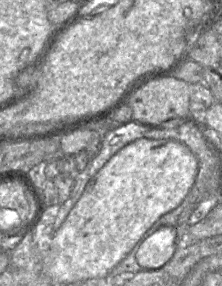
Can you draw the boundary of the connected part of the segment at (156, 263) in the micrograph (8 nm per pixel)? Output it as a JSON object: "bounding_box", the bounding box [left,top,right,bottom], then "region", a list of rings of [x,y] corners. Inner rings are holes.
{"bounding_box":[136,227,177,270],"region":[[[162,227],[143,241],[136,254],[142,270],[156,270],[173,257],[177,249],[177,229]]]}

